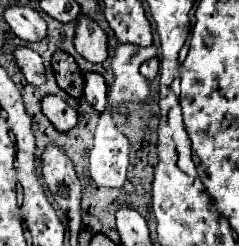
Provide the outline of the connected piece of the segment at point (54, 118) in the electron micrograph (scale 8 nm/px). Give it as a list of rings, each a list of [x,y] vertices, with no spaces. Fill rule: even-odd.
[[[45,96],[43,98],[43,114],[49,122],[57,128],[57,132],[69,132],[77,126],[77,112],[69,108],[69,104],[59,96]]]

